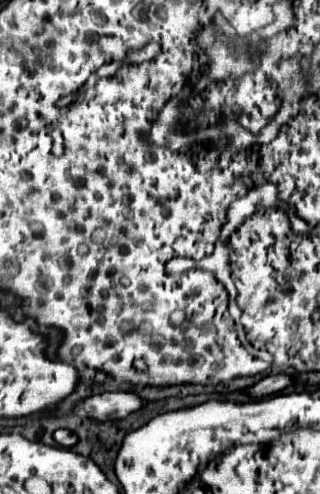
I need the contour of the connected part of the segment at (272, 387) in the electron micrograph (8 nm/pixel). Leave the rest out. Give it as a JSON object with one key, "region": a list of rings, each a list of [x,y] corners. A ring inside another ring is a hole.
{"region":[[[271,374],[271,376],[259,380],[255,386],[247,388],[247,392],[249,392],[253,398],[263,398],[263,396],[271,396],[271,394],[281,392],[281,390],[287,388],[291,382],[293,382],[293,378],[287,376],[287,374]]]}

